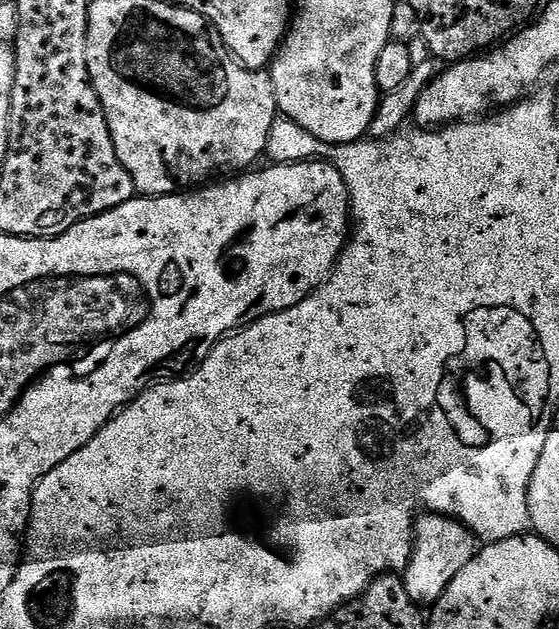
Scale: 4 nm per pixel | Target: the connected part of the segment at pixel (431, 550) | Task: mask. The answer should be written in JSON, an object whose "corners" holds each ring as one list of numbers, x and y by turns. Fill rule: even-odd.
{"corners":[[420,513,412,528,412,561,408,570,403,572,404,588,410,593,410,601,418,605,434,605,446,593,450,581,466,569,478,550,478,540,467,527,463,527,457,519,449,519,447,515]]}

